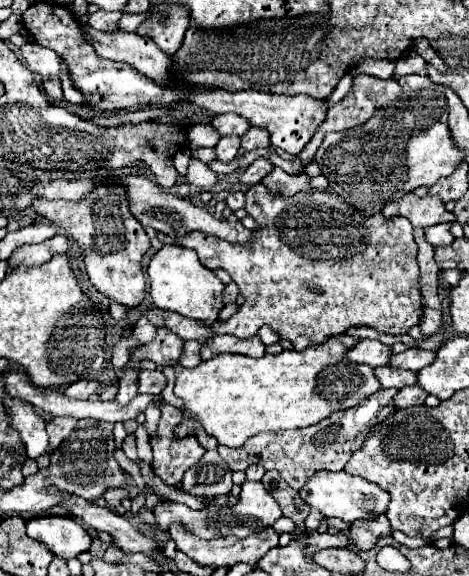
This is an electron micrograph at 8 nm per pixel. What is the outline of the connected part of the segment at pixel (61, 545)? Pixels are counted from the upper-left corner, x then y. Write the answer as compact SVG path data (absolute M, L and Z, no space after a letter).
M62 515L30 519L28 537L44 543L54 555L62 559L72 559L88 551L88 547L92 545L92 539L86 533L86 529L78 525L74 519Z

